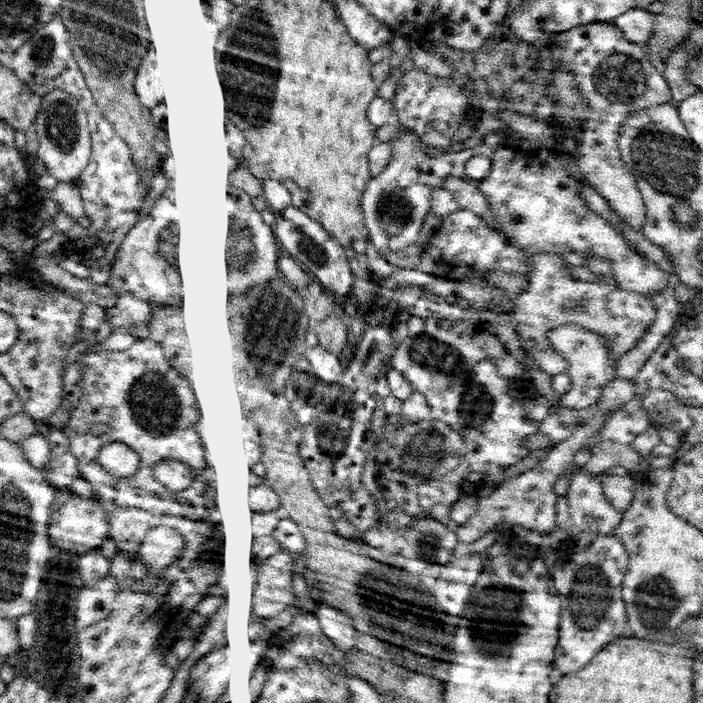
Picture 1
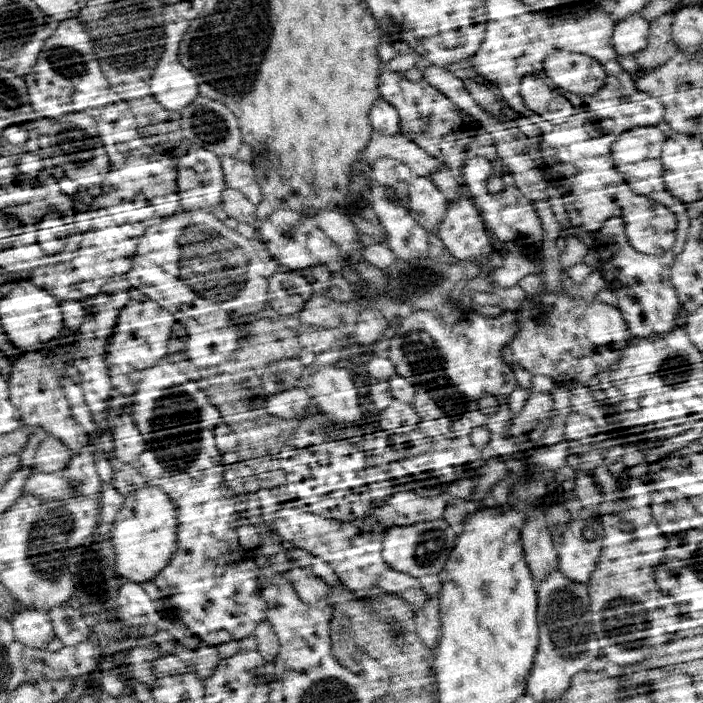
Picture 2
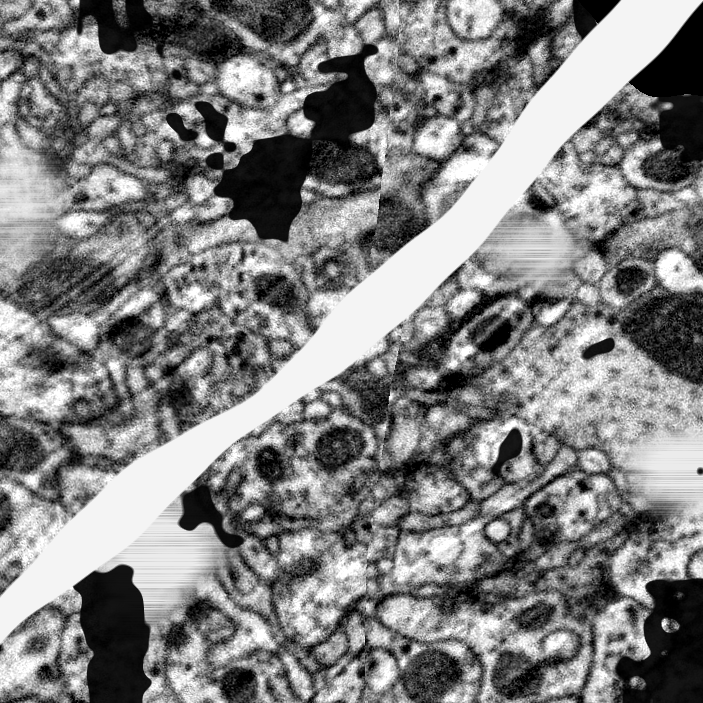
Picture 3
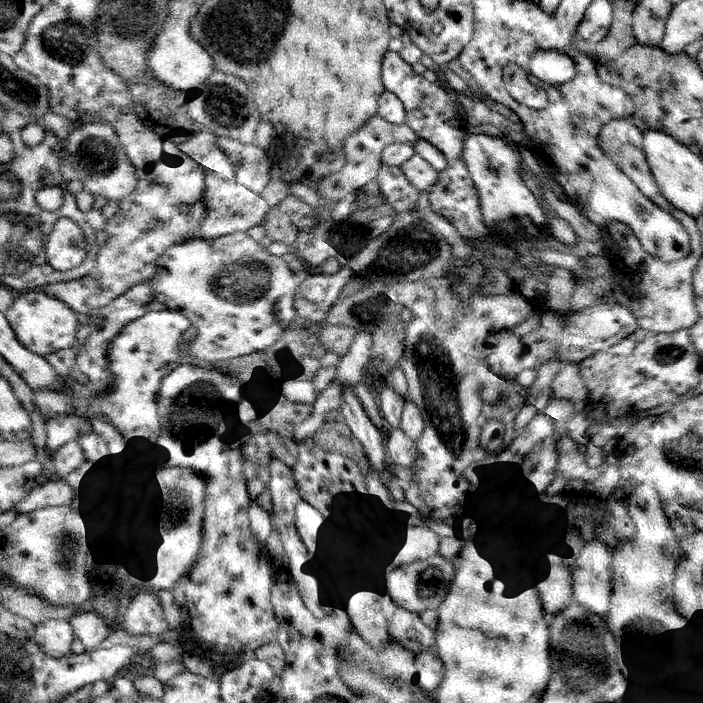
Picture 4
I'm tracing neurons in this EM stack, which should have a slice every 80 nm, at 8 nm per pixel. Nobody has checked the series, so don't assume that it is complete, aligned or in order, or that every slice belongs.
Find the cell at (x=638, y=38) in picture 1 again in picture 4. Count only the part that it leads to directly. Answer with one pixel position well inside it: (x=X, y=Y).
(x=598, y=20)

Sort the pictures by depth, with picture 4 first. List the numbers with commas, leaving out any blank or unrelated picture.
4, 2, 3, 1

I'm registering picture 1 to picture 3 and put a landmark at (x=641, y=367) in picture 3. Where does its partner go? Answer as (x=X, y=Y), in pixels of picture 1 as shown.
(x=287, y=97)

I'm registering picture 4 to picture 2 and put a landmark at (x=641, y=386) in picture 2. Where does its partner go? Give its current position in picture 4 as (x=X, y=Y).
(x=629, y=368)

